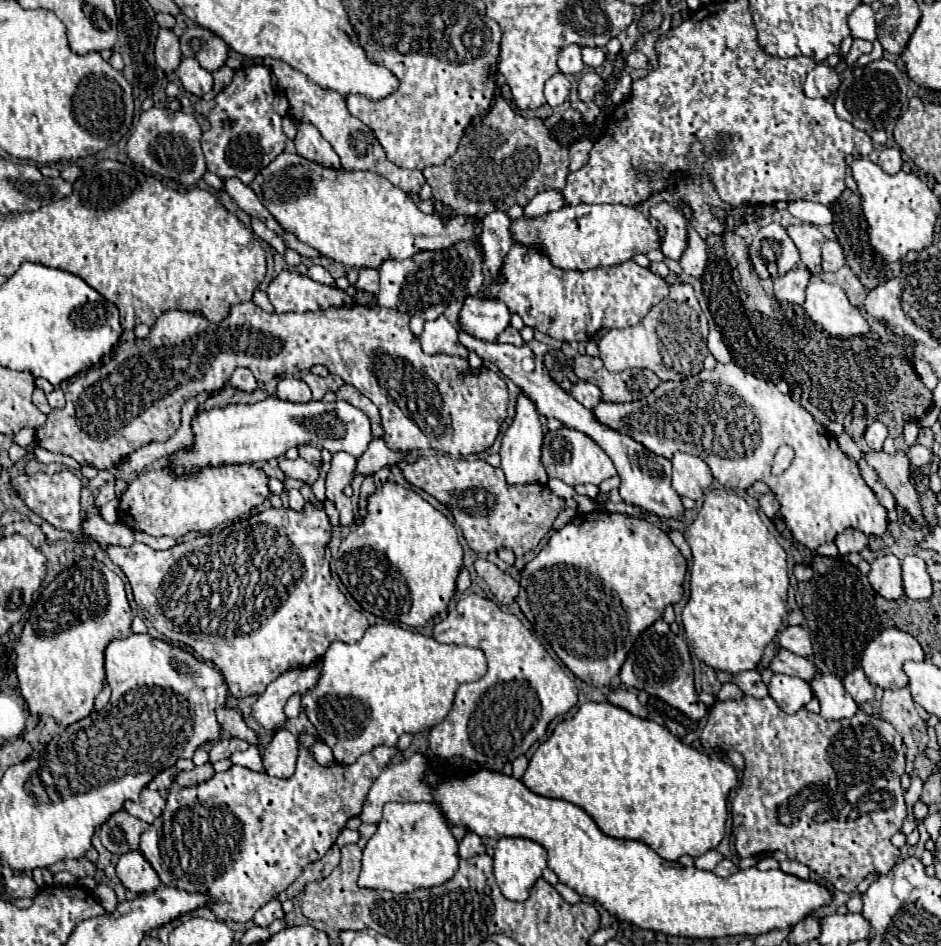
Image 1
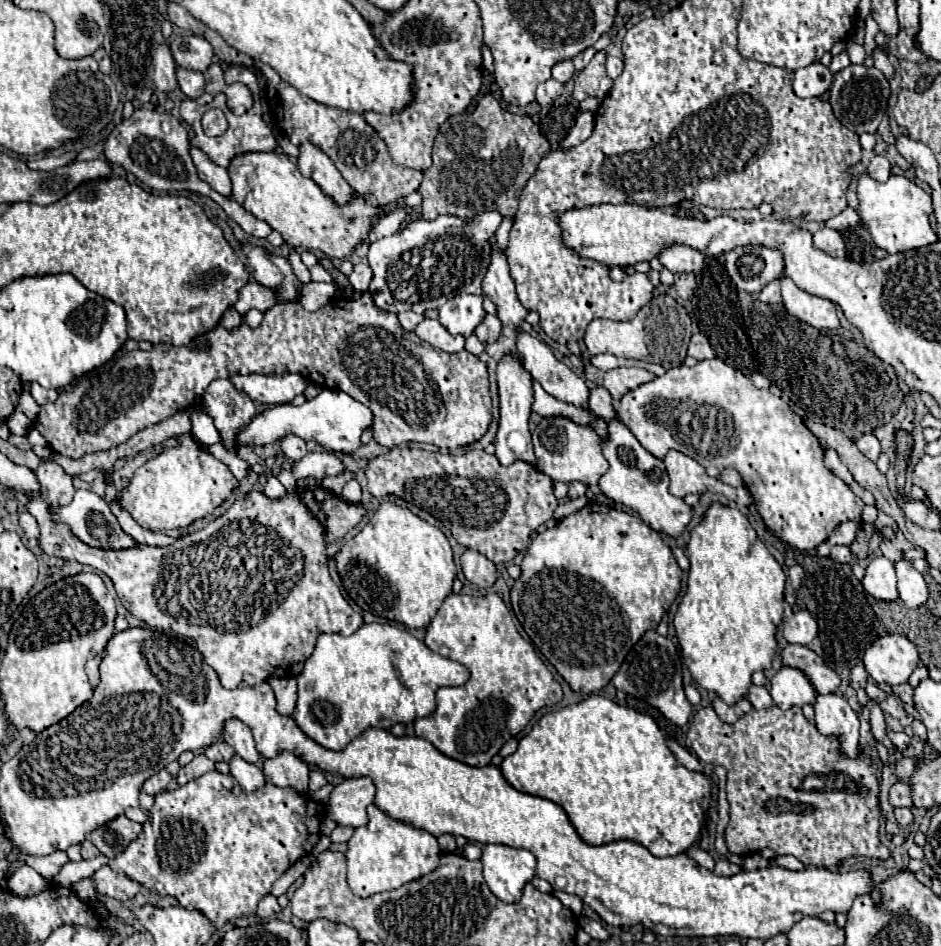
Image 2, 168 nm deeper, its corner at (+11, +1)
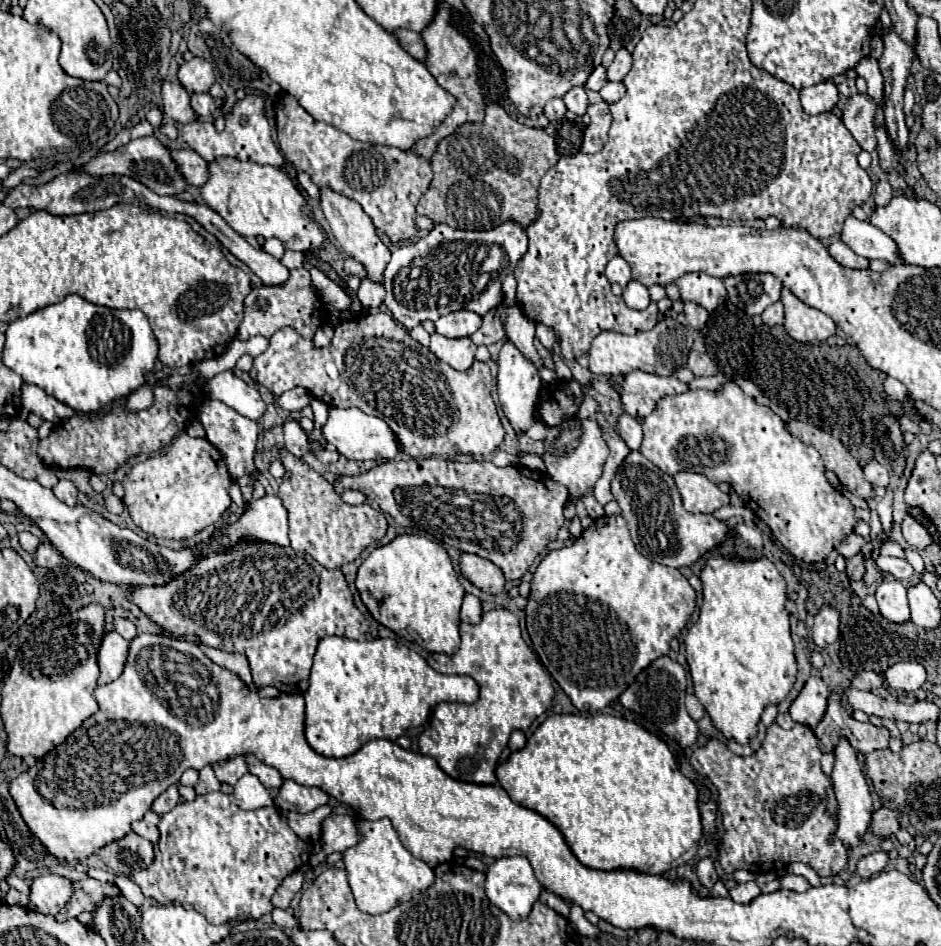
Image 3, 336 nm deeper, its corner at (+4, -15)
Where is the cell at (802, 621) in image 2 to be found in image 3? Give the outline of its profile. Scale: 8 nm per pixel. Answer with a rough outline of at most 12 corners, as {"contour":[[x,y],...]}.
{"contour":[[825,608],[815,616],[813,642],[819,648],[839,636],[839,614]]}

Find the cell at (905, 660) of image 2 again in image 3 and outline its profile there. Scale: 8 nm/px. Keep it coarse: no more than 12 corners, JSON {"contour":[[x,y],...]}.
{"contour":[[897,662],[885,670],[889,688],[917,692],[925,684],[919,662]]}

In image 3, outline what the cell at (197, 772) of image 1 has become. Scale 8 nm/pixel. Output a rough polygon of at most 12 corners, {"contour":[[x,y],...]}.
{"contour":[[211,766],[199,770],[195,792],[209,794],[219,790],[221,784],[215,778]]}

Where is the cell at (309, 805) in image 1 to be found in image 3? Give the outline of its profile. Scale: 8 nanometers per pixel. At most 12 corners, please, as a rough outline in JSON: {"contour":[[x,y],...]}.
{"contour":[[223,792],[161,816],[145,898],[257,922],[313,844]]}

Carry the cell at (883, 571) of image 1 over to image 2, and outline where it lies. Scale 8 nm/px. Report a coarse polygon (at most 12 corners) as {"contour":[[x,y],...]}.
{"contour":[[872,558],[862,586],[876,600],[898,600],[894,564]]}

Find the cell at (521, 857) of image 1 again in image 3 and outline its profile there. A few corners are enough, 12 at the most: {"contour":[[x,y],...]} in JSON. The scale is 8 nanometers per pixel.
{"contour":[[499,858],[485,894],[511,920],[525,920],[541,894],[529,860]]}

